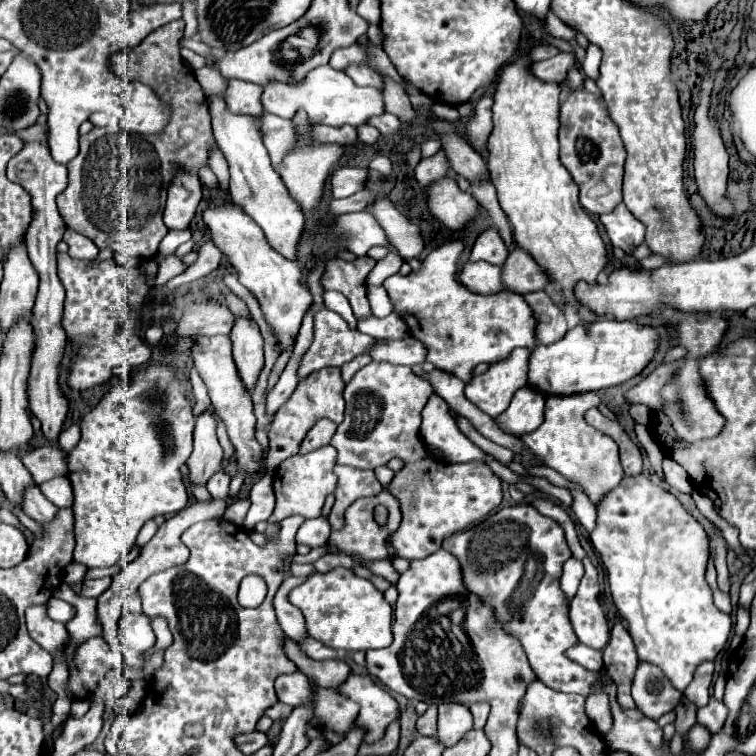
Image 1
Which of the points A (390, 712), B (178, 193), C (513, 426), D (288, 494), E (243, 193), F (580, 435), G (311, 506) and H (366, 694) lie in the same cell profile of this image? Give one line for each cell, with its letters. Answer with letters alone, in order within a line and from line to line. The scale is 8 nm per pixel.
A H
B
C
D G
E
F

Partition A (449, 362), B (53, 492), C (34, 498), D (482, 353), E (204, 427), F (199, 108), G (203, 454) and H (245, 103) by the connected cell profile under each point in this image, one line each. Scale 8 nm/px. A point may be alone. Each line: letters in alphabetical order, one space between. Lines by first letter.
A D
B
C
E G
F
H

